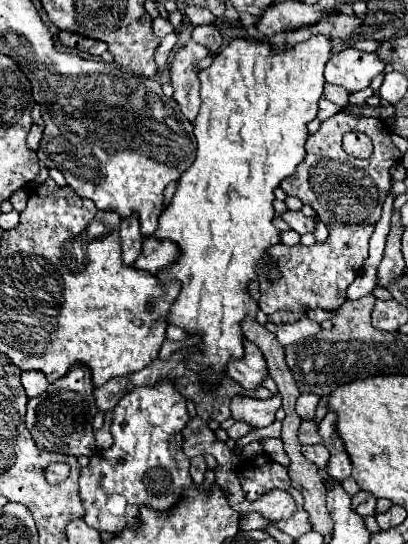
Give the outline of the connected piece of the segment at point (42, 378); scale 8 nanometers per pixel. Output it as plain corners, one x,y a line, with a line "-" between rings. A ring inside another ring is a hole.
26,370
26,372
22,372
22,386
24,386
28,398
34,398
48,388
48,378
40,370

